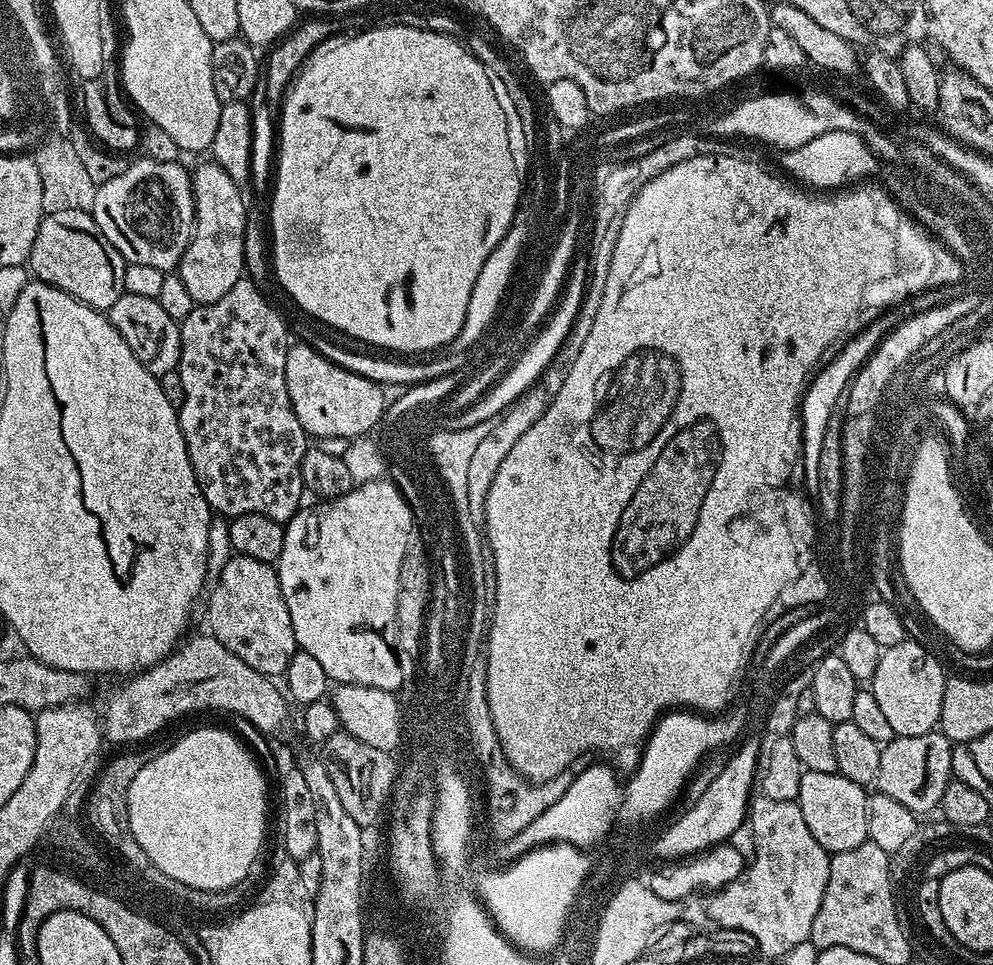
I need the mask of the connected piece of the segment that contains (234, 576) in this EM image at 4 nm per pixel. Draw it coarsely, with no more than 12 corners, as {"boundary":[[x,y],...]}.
{"boundary":[[234,554],[211,587],[209,633],[283,675],[298,645],[275,567]]}

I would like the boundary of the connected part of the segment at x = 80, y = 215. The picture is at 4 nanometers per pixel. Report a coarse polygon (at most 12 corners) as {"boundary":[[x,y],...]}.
{"boundary":[[49,211],[27,267],[35,279],[106,310],[125,258],[91,211]]}

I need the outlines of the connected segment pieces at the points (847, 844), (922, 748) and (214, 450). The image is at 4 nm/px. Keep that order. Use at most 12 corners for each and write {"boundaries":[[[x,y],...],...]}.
{"boundaries":[[[802,774],[802,818],[830,854],[868,840],[869,793]],[[939,730],[881,747],[875,787],[935,813],[954,779]],[[249,278],[180,326],[213,513],[287,525],[309,437],[290,328]]]}

